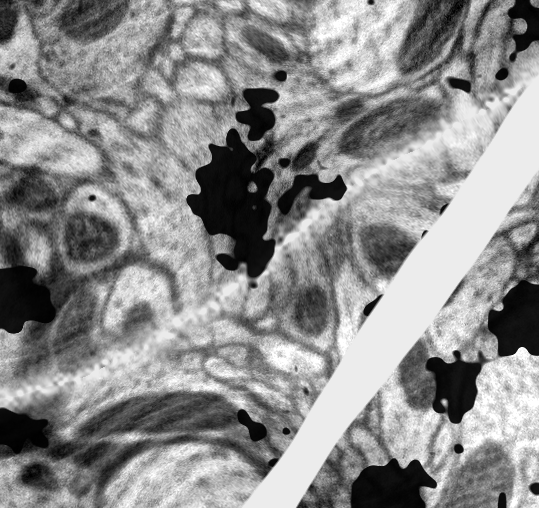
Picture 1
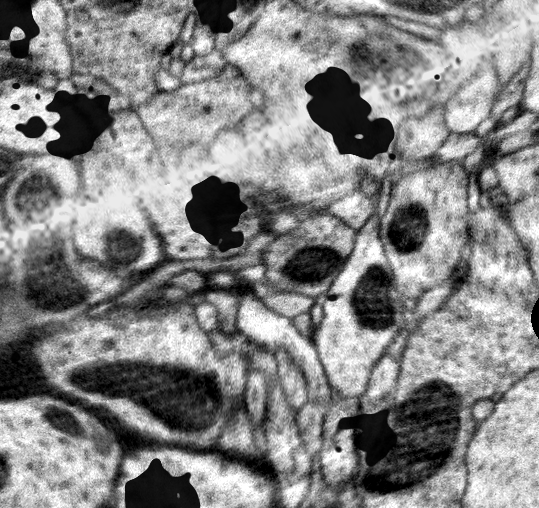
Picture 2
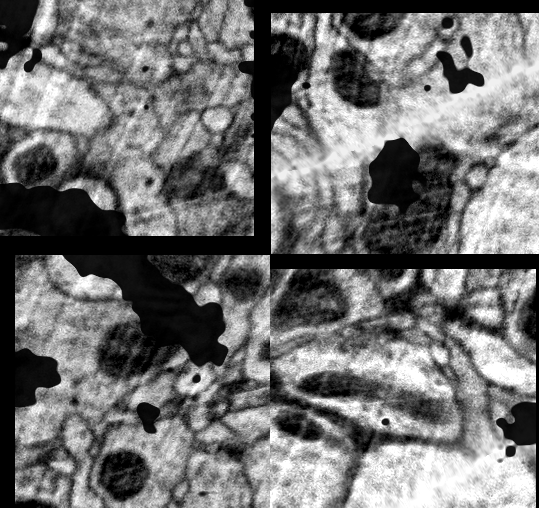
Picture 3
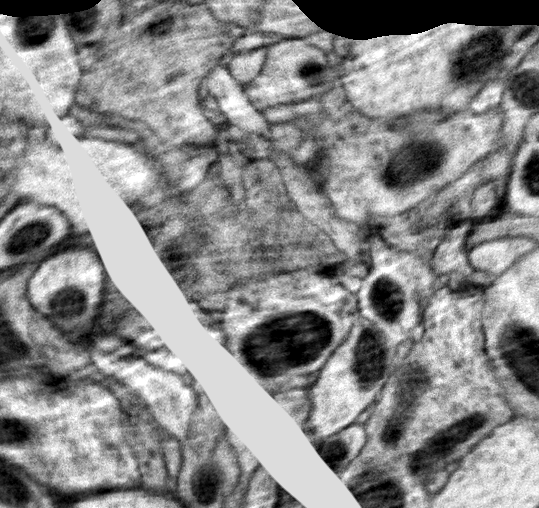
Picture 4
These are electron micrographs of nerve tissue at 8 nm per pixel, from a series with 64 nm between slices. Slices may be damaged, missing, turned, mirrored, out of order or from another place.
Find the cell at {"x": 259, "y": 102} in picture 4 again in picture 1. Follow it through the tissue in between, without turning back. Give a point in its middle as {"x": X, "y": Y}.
{"x": 260, "y": 47}

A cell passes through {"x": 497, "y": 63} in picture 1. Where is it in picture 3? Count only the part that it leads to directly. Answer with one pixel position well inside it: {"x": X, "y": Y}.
{"x": 254, "y": 269}

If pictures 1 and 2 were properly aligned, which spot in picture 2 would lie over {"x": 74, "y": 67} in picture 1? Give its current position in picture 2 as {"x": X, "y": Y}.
{"x": 90, "y": 40}

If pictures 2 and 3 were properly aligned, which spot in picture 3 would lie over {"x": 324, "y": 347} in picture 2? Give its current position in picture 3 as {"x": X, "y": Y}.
{"x": 319, "y": 129}

